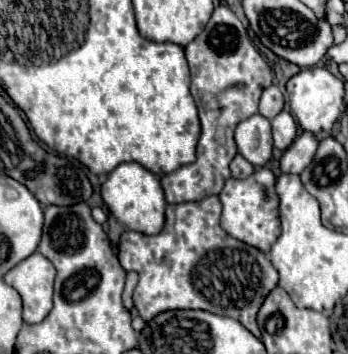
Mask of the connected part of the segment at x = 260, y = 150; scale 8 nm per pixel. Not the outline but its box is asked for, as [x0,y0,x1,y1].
[235,115,273,165]

